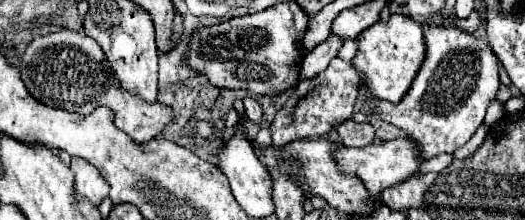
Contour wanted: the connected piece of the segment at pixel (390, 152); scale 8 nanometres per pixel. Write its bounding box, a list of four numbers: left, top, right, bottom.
[334,138,418,200]

